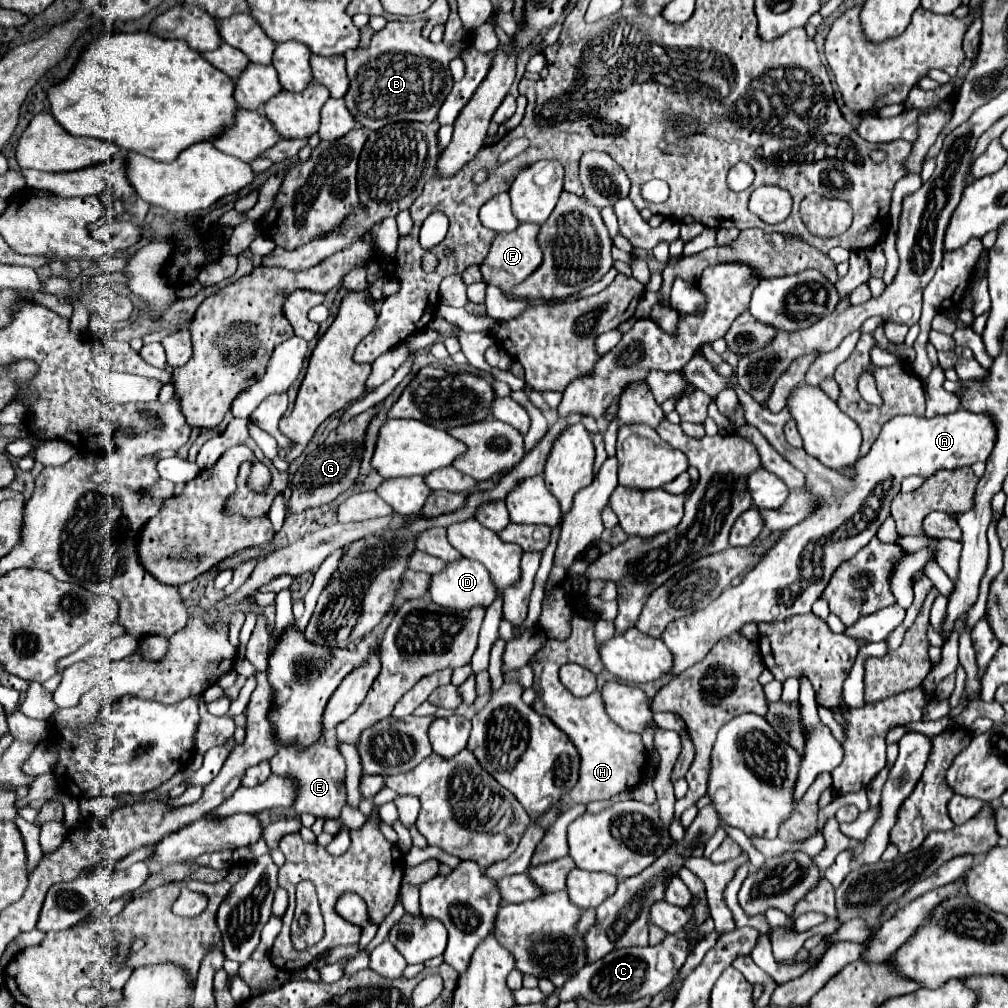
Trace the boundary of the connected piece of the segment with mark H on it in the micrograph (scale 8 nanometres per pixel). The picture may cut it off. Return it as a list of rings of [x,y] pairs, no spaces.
[[[573,608],[573,620],[571,620],[571,636],[565,642],[547,638],[545,646],[529,658],[529,666],[535,674],[533,690],[537,694],[533,702],[533,710],[541,716],[551,718],[555,726],[559,726],[571,738],[571,742],[577,746],[581,754],[579,782],[573,788],[573,792],[567,792],[561,798],[569,808],[579,802],[587,804],[591,800],[605,800],[623,790],[631,790],[639,782],[647,752],[641,744],[639,734],[621,730],[607,716],[601,696],[591,694],[585,698],[577,698],[563,686],[563,682],[559,680],[559,668],[567,662],[577,662],[595,674],[599,674],[604,669],[595,646],[595,620],[581,616],[575,608]]]

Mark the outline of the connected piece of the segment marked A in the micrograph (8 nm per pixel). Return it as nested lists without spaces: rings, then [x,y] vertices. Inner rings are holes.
[[[735,384],[733,390],[739,396],[747,424],[759,428],[769,444],[805,474],[805,492],[815,498],[817,506],[809,518],[801,520],[781,534],[781,540],[777,540],[765,552],[761,562],[743,576],[743,582],[739,586],[727,588],[701,612],[669,624],[663,634],[663,642],[673,652],[675,674],[681,674],[683,670],[701,662],[717,640],[729,636],[747,622],[775,622],[795,614],[811,612],[813,602],[819,598],[819,592],[829,584],[835,568],[843,560],[855,556],[859,548],[869,544],[869,540],[877,534],[877,528],[889,516],[889,504],[899,492],[903,476],[931,476],[935,470],[941,468],[953,470],[961,466],[971,466],[973,462],[985,462],[995,444],[993,422],[983,414],[975,414],[963,408],[953,414],[935,418],[895,416],[883,426],[869,454],[861,456],[853,464],[853,474],[845,474],[827,468],[817,458],[809,456],[803,448],[787,444],[783,436],[783,426],[791,418],[787,408],[783,408],[779,414],[773,414],[765,404],[757,402],[739,384]]]

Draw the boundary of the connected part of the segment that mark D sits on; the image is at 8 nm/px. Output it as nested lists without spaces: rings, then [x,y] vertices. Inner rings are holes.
[[[461,558],[449,562],[431,578],[429,596],[439,606],[469,610],[471,606],[489,606],[497,596],[497,588],[483,564]]]

